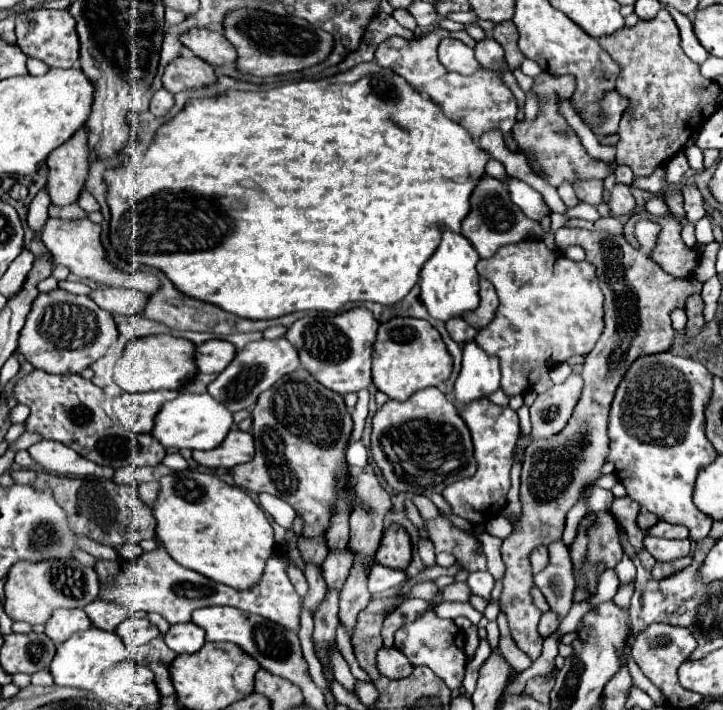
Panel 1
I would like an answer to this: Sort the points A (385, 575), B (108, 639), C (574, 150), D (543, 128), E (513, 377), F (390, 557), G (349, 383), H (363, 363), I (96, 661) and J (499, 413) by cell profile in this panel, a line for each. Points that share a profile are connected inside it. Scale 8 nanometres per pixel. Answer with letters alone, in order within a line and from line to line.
A
B I
C D
E
F
G H
J

